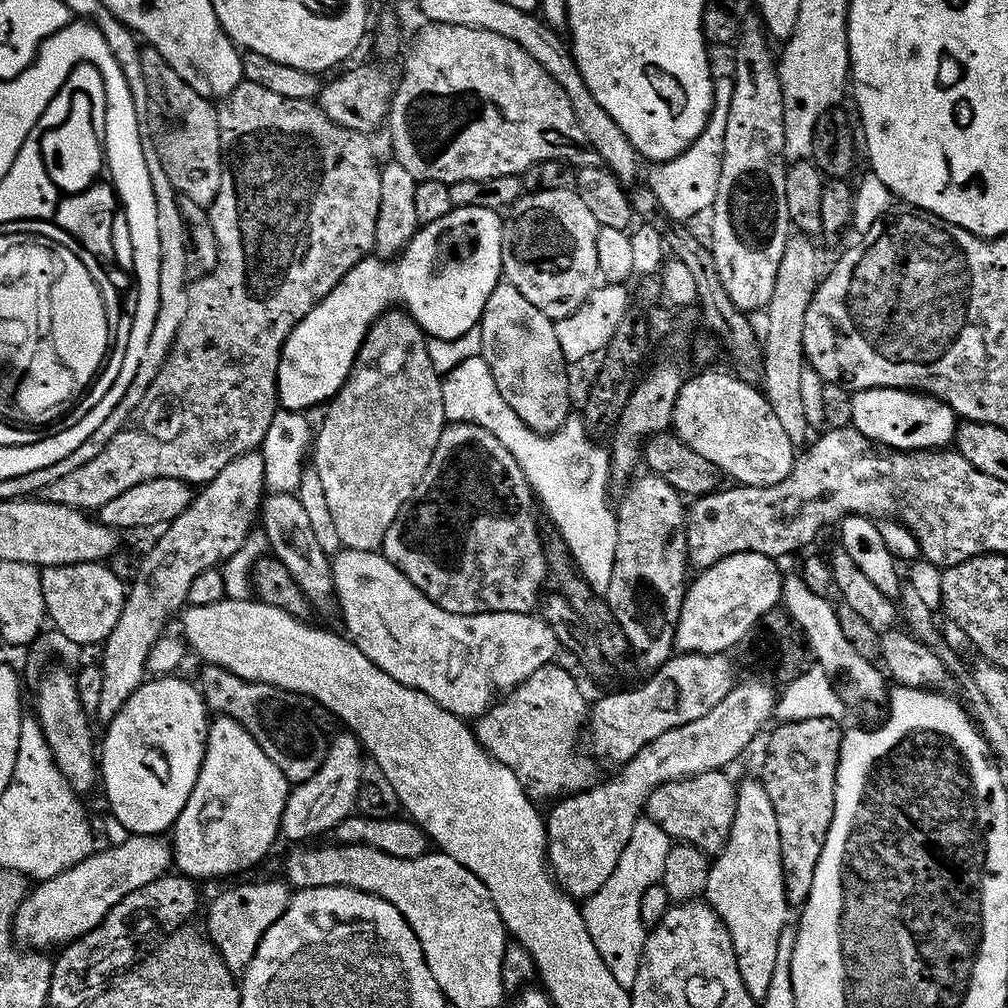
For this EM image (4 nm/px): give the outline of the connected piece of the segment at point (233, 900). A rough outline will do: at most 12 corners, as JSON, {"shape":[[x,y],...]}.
{"shape":[[240,884],[209,906],[207,939],[233,974],[248,969],[293,893]]}

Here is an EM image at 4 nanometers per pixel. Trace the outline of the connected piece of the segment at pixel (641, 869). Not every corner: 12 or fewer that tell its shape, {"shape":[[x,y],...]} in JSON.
{"shape":[[641,818],[610,882],[582,908],[610,974],[636,984],[644,895],[672,837]]}

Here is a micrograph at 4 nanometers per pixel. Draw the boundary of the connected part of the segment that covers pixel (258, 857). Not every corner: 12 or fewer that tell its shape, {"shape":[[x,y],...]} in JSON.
{"shape":[[229,716],[211,721],[174,868],[224,880],[281,839],[288,779]]}

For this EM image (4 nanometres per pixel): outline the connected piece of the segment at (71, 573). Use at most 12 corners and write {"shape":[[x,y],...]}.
{"shape":[[98,563],[46,568],[48,620],[100,646],[122,618],[126,584]]}

